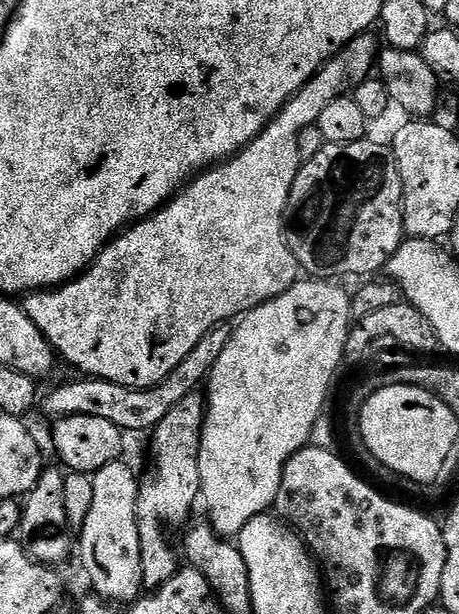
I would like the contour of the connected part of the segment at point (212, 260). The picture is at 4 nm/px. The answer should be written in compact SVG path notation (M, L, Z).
M372 32L360 33L355 39L351 39L351 43L347 43L330 61L323 63L319 72L281 108L281 112L266 125L250 145L246 145L232 157L196 174L157 212L150 214L149 217L142 217L140 221L130 224L128 228L118 233L101 250L101 254L93 260L93 264L88 269L52 291L34 291L24 298L23 308L26 315L33 320L35 327L39 327L39 331L43 331L43 335L49 341L49 346L53 348L54 354L60 360L62 357L63 360L70 361L75 368L82 369L80 371L82 374L91 377L102 377L111 383L125 385L129 389L149 389L152 385L157 385L163 379L167 379L167 375L171 375L171 371L175 371L175 367L179 367L179 363L183 363L183 359L187 359L187 354L195 348L195 343L199 343L199 339L203 339L203 335L207 335L207 331L211 331L216 325L224 325L240 318L256 305L262 305L264 301L278 297L283 291L287 291L293 286L293 282L299 277L299 266L291 247L285 242L286 222L281 221L281 216L284 215L285 208L290 208L291 187L295 183L295 175L303 164L303 158L299 155L299 135L297 133L304 125L317 124L319 115L323 115L323 107L327 107L327 103L331 103L336 97L346 96L356 85L369 80L379 56L379 41L377 45L373 36Z

